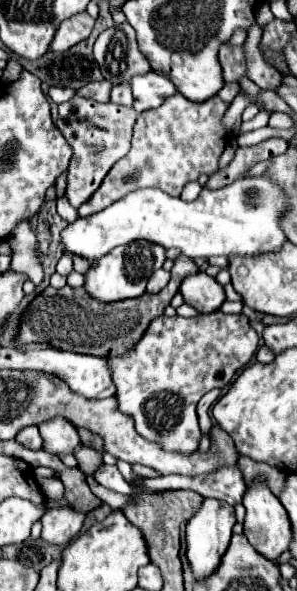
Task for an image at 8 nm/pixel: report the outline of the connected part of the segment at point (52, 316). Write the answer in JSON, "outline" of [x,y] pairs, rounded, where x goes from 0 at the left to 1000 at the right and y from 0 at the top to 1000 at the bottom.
{"outline":[[[606,431],[586,442],[579,452],[579,472],[572,479],[525,499],[485,496],[458,506],[418,506],[418,509],[370,509],[343,513],[296,499],[283,486],[155,486],[141,496],[128,496],[101,516],[88,519],[88,530],[74,530],[54,584],[88,580],[162,580],[182,591],[209,594],[249,594],[249,597],[296,597],[296,601],[337,601],[337,604],[411,604],[424,601],[492,563],[512,540],[552,533],[552,523],[572,516],[579,503],[599,496],[599,486],[620,469],[660,462],[667,452],[646,438],[626,438]]]}

